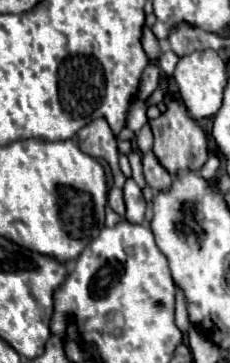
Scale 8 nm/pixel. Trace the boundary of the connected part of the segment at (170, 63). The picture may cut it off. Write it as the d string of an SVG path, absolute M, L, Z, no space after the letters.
M171 50L163 52L163 54L161 54L161 58L159 58L159 66L161 66L161 70L163 70L163 74L165 74L165 76L171 76L171 74L173 74L173 70L175 70L177 62L179 62L179 58L177 58Z

